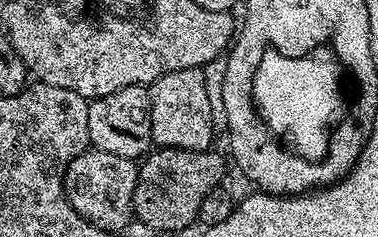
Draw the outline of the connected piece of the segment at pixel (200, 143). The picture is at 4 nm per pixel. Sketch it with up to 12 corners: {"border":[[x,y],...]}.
{"border":[[201,68],[151,84],[153,146],[208,150],[211,104]]}

